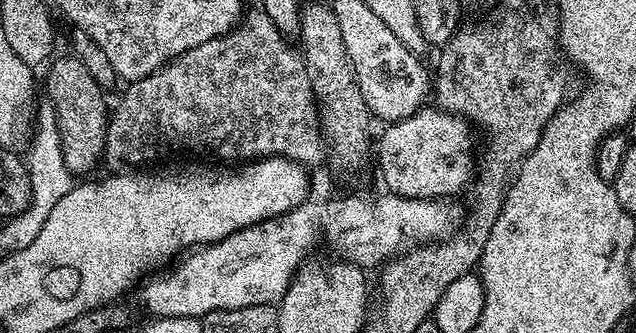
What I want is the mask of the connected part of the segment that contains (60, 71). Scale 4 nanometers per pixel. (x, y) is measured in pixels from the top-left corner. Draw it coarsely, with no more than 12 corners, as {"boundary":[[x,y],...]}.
{"boundary":[[76,55],[48,62],[65,164],[103,161],[106,94]]}

